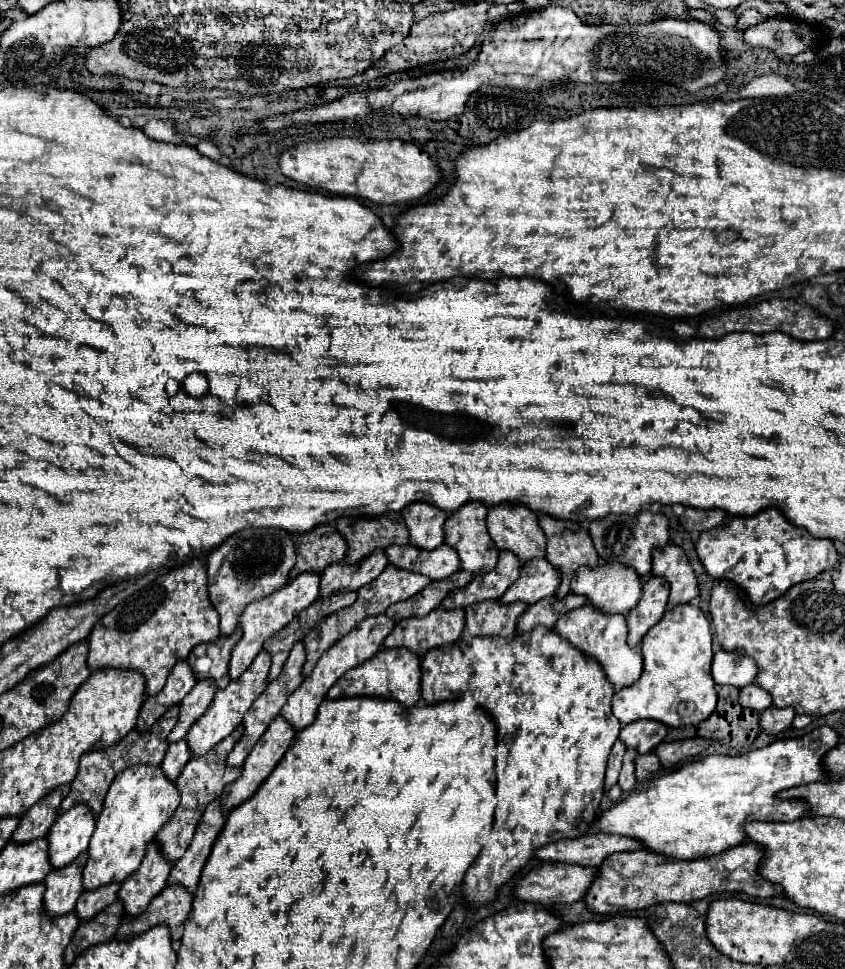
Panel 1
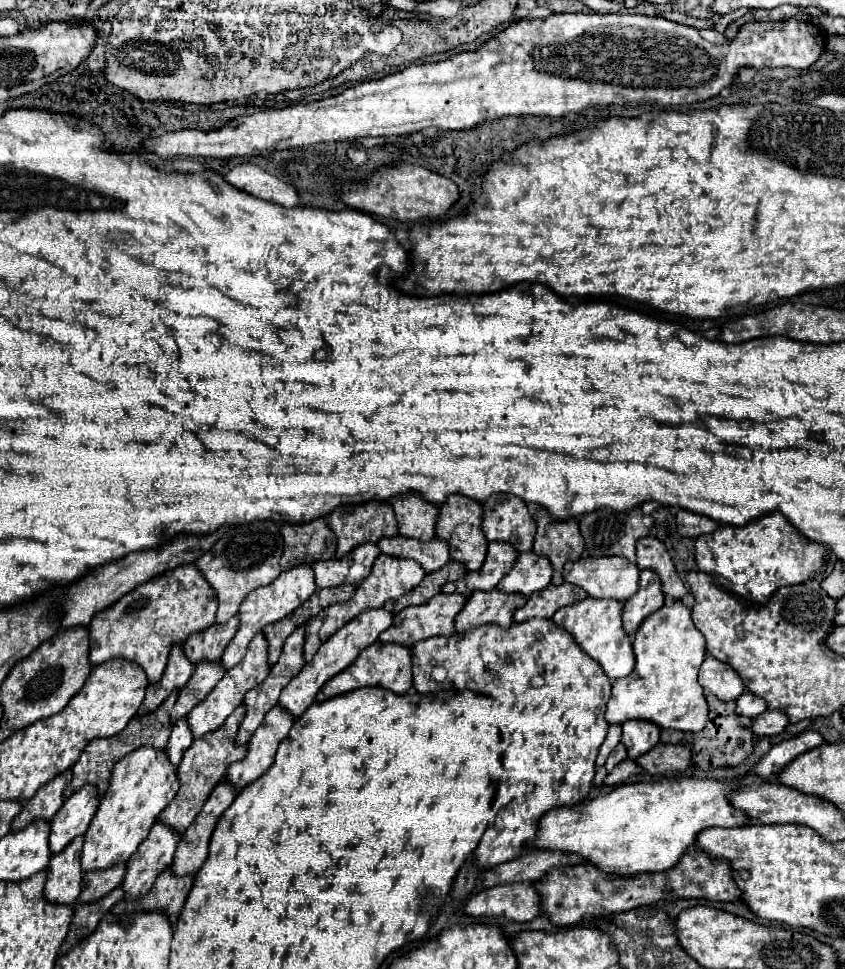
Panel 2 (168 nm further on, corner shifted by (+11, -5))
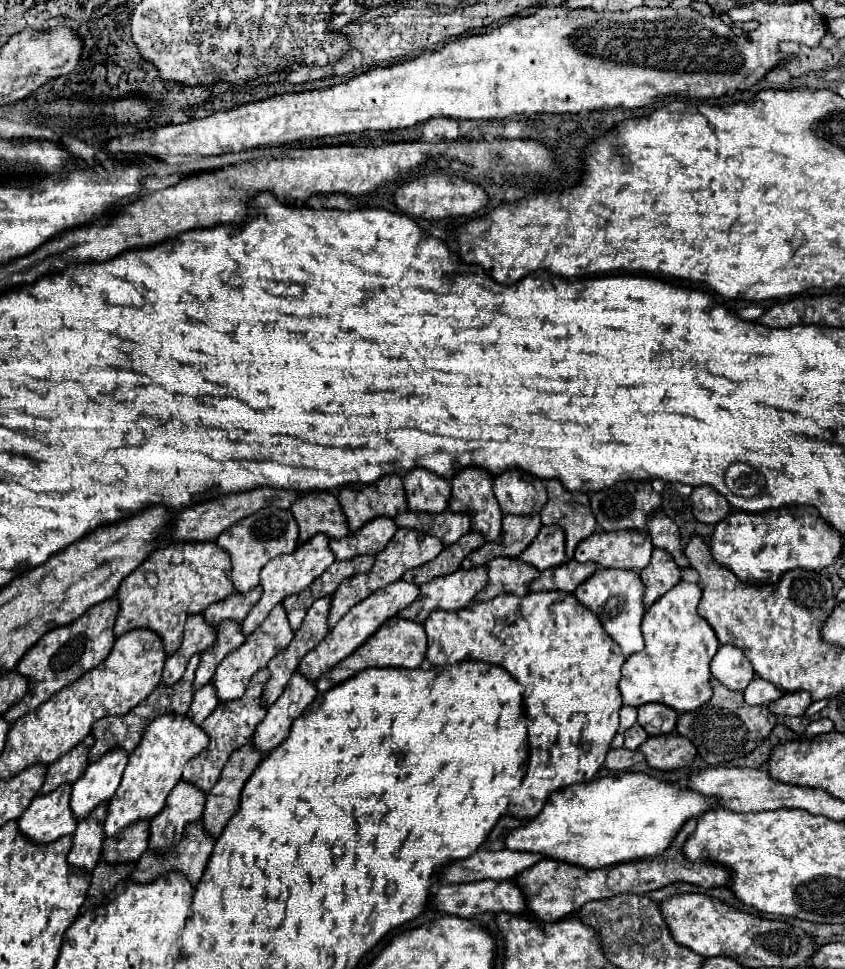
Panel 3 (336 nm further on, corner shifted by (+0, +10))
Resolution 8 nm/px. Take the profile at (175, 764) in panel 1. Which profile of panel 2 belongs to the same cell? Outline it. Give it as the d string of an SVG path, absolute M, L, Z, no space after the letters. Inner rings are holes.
M180 719L174 723L172 727L172 735L170 735L170 741L168 741L168 747L166 747L166 755L168 759L172 761L172 767L176 769L184 751L192 745L192 733L188 729L188 723L186 719Z

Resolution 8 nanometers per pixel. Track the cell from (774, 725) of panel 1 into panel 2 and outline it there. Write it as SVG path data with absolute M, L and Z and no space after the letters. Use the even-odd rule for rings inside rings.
M764 711L758 717L754 717L752 731L756 737L778 735L780 731L784 731L786 725L788 725L788 717L782 711Z

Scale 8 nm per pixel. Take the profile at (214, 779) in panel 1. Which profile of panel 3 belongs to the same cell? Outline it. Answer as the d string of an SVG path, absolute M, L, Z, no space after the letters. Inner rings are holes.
M261 668L261 670L253 676L253 680L249 682L245 694L243 694L239 700L221 702L221 704L213 710L213 714L209 714L209 716L205 718L205 722L201 724L201 728L209 734L211 742L209 742L209 746L207 746L199 756L191 758L191 760L185 764L185 770L183 770L183 780L185 780L185 782L191 780L193 784L199 784L199 788L205 790L205 792L209 792L209 790L215 786L215 782L219 780L221 770L223 770L225 762L229 760L231 752L235 752L239 746L247 744L247 740L253 738L253 732L255 732L257 724L265 718L267 708L261 706L261 696L263 696L263 686L265 686L267 680L269 680L269 672L267 672L267 668Z

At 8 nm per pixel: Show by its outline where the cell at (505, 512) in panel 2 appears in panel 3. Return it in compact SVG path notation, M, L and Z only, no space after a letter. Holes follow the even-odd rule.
M505 470L495 476L493 490L503 514L539 514L547 502L545 484L523 470Z

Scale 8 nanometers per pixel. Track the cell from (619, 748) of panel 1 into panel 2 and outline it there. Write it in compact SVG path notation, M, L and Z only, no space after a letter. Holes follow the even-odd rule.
M612 725L612 727L608 729L608 735L606 735L602 747L600 747L600 753L598 753L598 759L596 759L596 767L604 767L606 757L610 755L610 751L612 751L618 743L620 743L620 727L618 727L618 725Z

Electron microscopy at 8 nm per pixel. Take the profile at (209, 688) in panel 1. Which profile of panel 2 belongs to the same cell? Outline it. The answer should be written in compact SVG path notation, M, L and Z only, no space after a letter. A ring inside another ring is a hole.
M198 663L190 681L186 683L186 687L180 689L180 693L178 693L178 701L172 709L172 723L186 717L208 695L208 691L222 679L224 673L226 671L222 669L222 665Z

